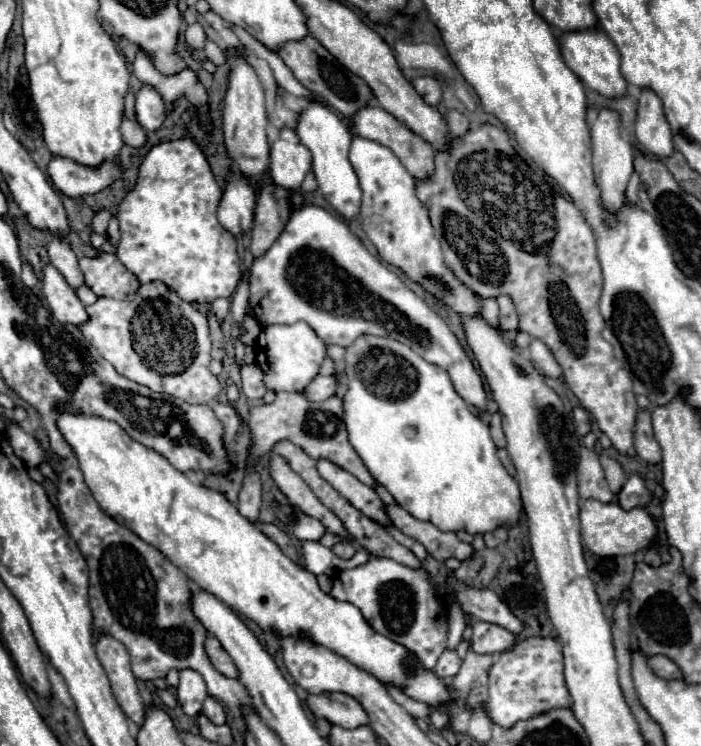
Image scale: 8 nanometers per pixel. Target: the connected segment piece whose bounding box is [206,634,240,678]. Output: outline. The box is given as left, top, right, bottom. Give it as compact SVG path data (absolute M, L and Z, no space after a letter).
M208 636L208 640L206 640L206 652L208 652L208 656L210 656L210 660L212 660L212 664L214 664L214 668L218 670L218 672L222 672L224 676L228 676L228 678L240 678L238 676L238 668L236 668L236 664L232 662L232 658L230 658L230 654L222 648L222 644L220 644L220 640L216 638L216 636Z

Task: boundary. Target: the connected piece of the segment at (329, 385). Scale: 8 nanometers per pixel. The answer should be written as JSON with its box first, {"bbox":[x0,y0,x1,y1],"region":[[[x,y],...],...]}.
{"bbox":[302,376,336,402],"region":[[[316,376],[304,390],[302,394],[306,396],[306,400],[310,402],[320,402],[320,400],[326,400],[330,396],[336,394],[336,380],[334,376]]]}

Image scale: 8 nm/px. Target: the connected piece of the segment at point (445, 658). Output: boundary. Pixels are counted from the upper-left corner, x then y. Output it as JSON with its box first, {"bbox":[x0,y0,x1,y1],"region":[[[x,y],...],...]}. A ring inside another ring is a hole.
{"bbox":[434,650,460,680],"region":[[[444,650],[444,654],[440,656],[436,668],[434,668],[434,674],[440,678],[440,680],[446,680],[446,678],[452,678],[458,674],[460,670],[460,658],[454,650]]]}

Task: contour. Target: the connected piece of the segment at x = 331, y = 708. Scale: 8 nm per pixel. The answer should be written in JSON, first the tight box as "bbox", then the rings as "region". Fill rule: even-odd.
{"bbox":[306,692,370,728],"region":[[[340,692],[310,694],[306,698],[306,706],[316,718],[324,718],[330,724],[336,724],[342,728],[358,728],[370,722],[362,704],[358,704],[358,700],[354,700],[352,696],[346,696]]]}

